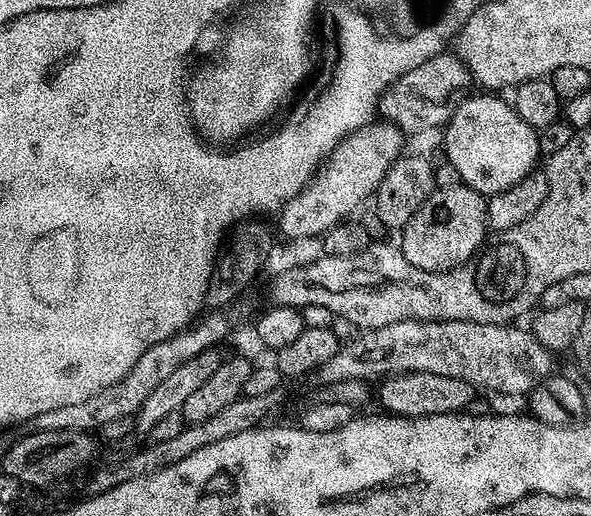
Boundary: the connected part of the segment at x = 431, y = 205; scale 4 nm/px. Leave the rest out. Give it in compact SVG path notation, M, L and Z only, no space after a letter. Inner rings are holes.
M464 184L435 188L434 193L424 199L416 215L412 215L405 229L401 230L400 248L408 263L424 271L446 273L470 260L488 237L486 203L487 198L483 194Z

